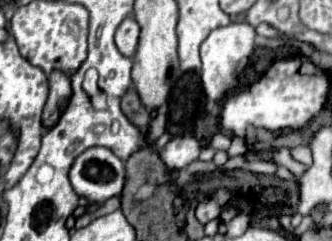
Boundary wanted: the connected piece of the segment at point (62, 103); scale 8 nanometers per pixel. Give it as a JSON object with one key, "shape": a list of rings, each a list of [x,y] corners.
{"shape":[[[54,70],[48,76],[48,80],[50,80],[50,96],[48,96],[44,112],[42,112],[42,126],[46,130],[56,126],[56,120],[60,120],[60,112],[64,112],[70,96],[72,96],[72,86],[70,86],[68,74]]]}

